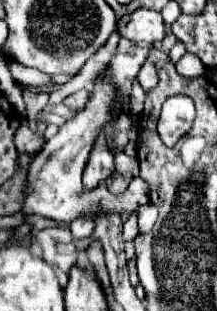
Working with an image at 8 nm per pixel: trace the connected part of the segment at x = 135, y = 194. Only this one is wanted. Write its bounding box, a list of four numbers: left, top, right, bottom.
[23,82,147,224]

